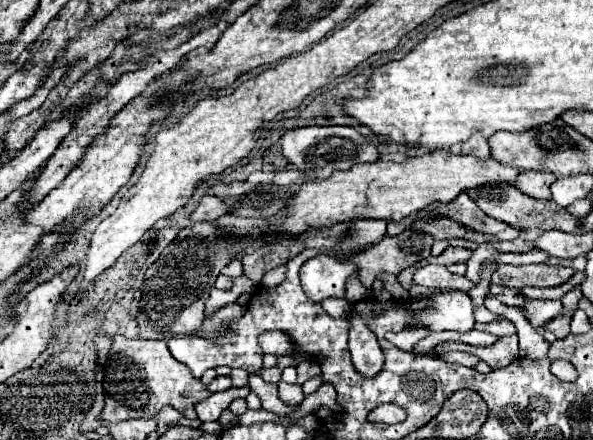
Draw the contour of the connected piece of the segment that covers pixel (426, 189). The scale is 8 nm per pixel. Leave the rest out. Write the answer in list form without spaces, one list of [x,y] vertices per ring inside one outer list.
[[[435,151],[429,155],[411,157],[403,163],[379,161],[379,163],[357,163],[349,171],[335,171],[329,179],[307,181],[295,195],[293,203],[287,205],[287,217],[277,217],[273,223],[265,219],[245,219],[237,231],[251,229],[277,229],[291,235],[299,235],[309,227],[331,227],[349,219],[389,219],[401,221],[417,211],[425,209],[435,201],[449,203],[461,191],[479,187],[485,183],[515,182],[515,187],[535,199],[551,199],[549,187],[557,181],[553,173],[547,171],[521,171],[503,165],[495,159],[475,159],[467,155],[453,155],[451,151]]]

